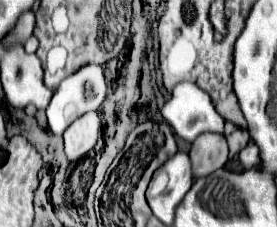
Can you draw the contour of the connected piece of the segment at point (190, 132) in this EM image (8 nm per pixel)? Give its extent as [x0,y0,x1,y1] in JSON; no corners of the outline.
[160,82,224,142]

